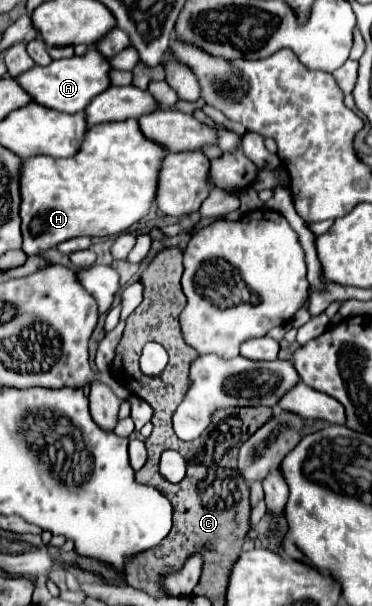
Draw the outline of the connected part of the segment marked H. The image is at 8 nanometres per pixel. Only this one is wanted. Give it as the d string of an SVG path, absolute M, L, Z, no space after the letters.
M134 118L122 122L102 122L90 126L84 134L84 142L76 156L72 158L52 158L52 156L34 156L22 160L20 166L20 218L22 218L22 250L28 256L42 254L50 248L56 248L60 242L66 242L76 236L116 236L126 232L134 222L142 220L150 206L154 204L154 188L158 178L158 164L166 156L164 148L152 144L138 128Z

